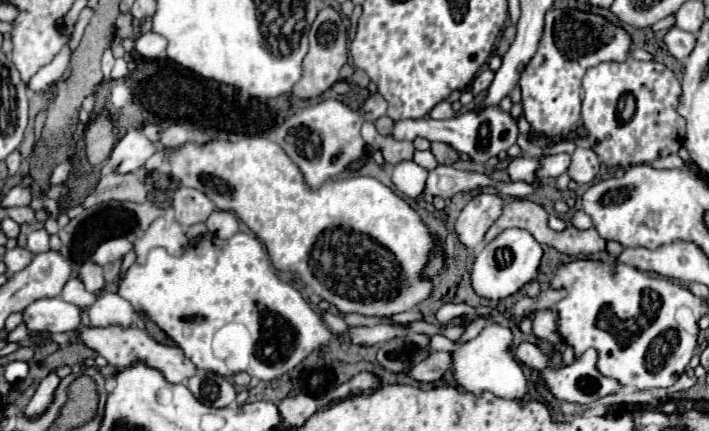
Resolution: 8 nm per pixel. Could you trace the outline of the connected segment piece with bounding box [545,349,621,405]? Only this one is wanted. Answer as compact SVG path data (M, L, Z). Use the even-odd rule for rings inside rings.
M593 349L585 351L571 365L555 367L555 383L545 383L545 387L555 399L579 405L589 405L621 391L615 379L597 371L597 351Z

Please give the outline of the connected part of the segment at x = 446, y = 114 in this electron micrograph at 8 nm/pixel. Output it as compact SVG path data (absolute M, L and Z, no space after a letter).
M441 101L441 103L429 113L429 117L433 117L433 119L449 119L449 117L453 117L453 115L455 115L455 113L453 113L449 101Z

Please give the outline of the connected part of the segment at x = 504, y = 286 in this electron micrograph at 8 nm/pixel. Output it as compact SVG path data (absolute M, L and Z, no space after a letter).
M505 229L497 239L487 243L473 261L471 285L479 297L499 301L517 293L525 283L537 279L543 247L525 229Z

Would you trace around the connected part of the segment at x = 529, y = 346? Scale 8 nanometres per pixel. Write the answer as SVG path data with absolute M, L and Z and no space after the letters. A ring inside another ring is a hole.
M521 343L517 349L515 349L517 357L521 363L525 363L529 369L537 371L537 373L545 373L545 369L549 367L549 359L545 355L545 351L535 345L535 343Z

